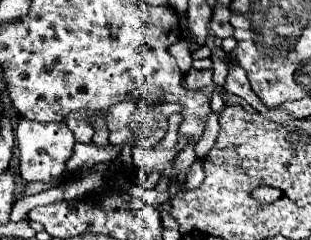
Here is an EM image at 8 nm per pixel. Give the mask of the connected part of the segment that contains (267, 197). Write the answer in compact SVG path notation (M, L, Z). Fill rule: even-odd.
M260 187L254 191L252 195L256 201L262 201L262 203L274 203L282 197L282 191L280 189L274 189L274 187Z

